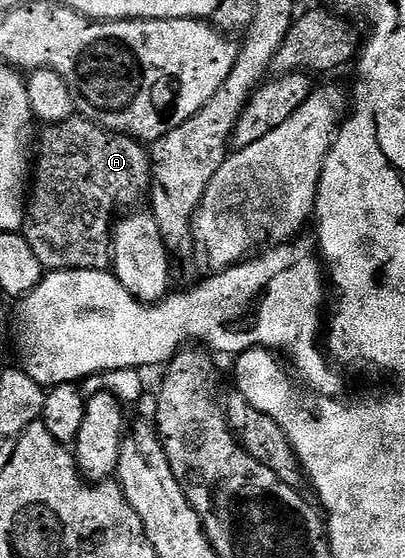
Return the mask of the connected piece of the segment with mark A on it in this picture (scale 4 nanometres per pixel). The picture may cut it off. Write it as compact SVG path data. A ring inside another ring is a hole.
M72 114L60 124L48 124L37 140L37 163L27 197L27 217L21 229L24 238L33 246L33 254L41 258L44 269L52 272L65 270L97 270L111 268L111 212L122 213L136 207L139 199L151 191L151 153L140 141L121 132L111 132Z

